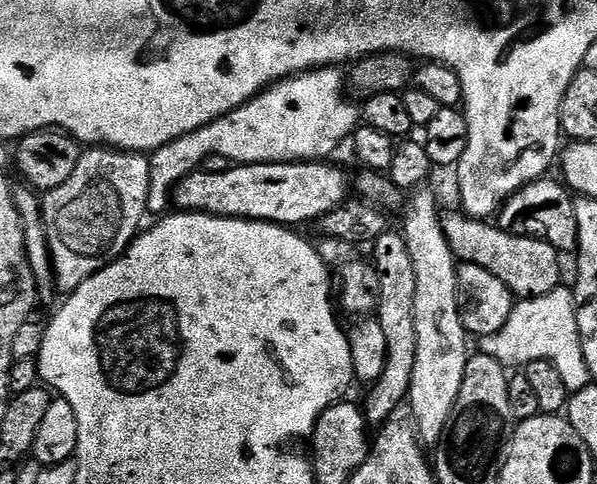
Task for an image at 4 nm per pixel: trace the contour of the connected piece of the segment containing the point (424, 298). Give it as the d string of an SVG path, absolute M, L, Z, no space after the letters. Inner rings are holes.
M415 191L409 197L405 209L406 221L400 225L400 231L408 246L408 254L412 257L412 270L416 274L416 362L412 366L408 405L414 415L412 424L419 441L429 446L441 441L446 423L450 421L456 406L468 359L468 334L462 325L458 300L459 261L454 258L452 246L448 246L448 238L444 238L438 200L426 191Z

